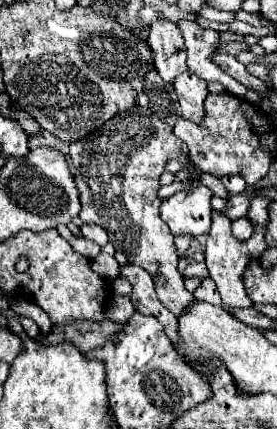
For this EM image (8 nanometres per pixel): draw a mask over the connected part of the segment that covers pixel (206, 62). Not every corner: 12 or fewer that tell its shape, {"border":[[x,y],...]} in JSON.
{"border":[[178,21],[188,67],[206,81],[220,81],[244,99],[248,89],[216,63],[220,35],[194,21]]}

